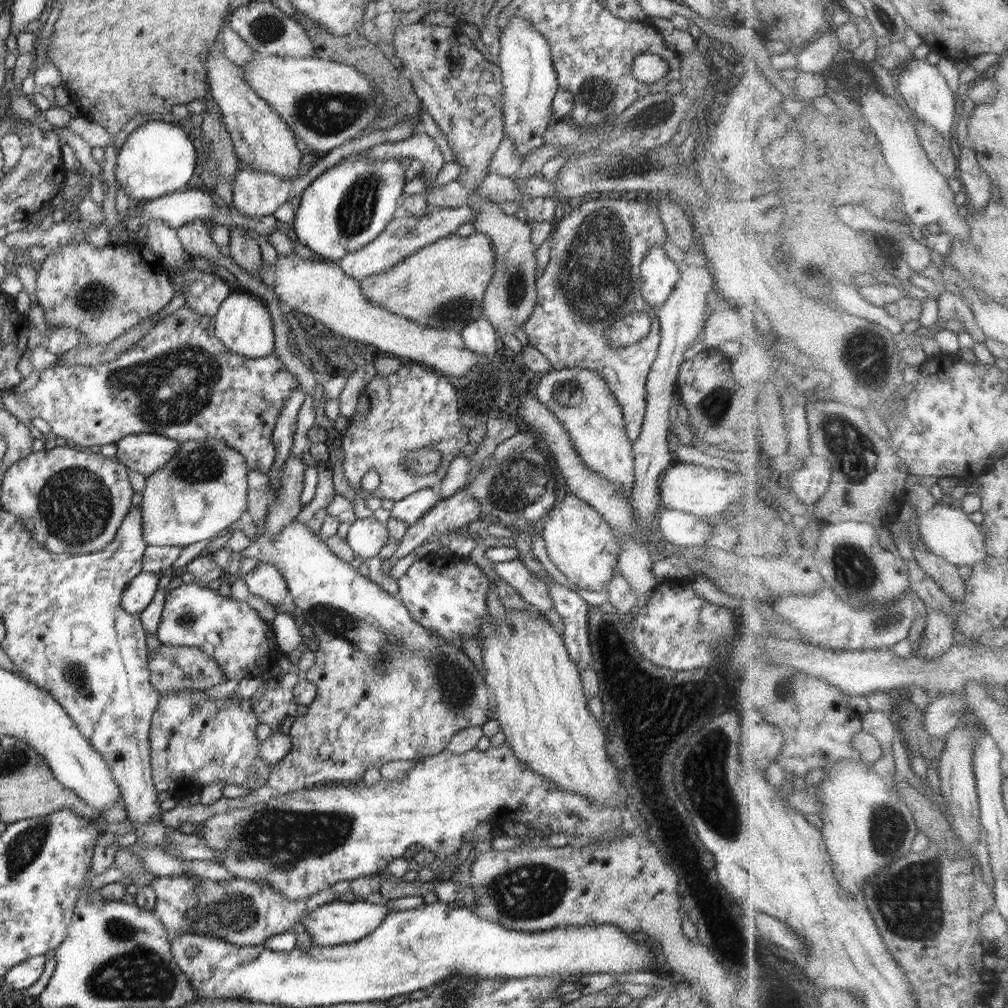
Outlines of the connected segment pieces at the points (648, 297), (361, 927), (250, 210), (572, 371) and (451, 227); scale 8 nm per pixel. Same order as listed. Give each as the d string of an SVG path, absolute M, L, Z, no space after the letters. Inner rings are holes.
M652 246L639 266L643 300L651 309L660 309L680 280L679 266L660 246Z
M381 898L378 904L369 901L344 902L340 899L323 904L300 920L301 931L306 931L312 937L312 944L318 946L336 946L359 941L368 936L374 929L382 925L390 910L387 899Z
M240 162L236 180L231 187L232 202L236 210L242 212L242 216L270 216L279 206L301 195L309 187L306 176L286 180L270 172L254 170Z
M580 367L551 368L538 382L536 394L569 432L580 460L629 494L635 479L633 442L626 434L620 403L604 378L596 371Z
M466 205L456 209L427 206L426 214L422 217L413 215L403 217L396 216L393 218L394 220L386 226L386 230L375 240L367 243L362 249L346 253L346 256L338 260L338 265L346 276L350 276L350 278L358 281L373 274L386 272L407 256L411 256L414 251L428 247L430 244L446 238L446 236L455 235L455 232L458 231L458 228L460 228L462 224L476 222L476 214L478 214L476 209L470 209L470 207Z

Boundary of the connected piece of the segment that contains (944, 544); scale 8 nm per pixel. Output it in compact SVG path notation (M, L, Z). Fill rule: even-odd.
M950 498L941 501L932 512L921 516L920 538L923 538L923 542L932 552L957 565L968 564L974 567L988 555L986 539L979 524L970 518L969 512Z

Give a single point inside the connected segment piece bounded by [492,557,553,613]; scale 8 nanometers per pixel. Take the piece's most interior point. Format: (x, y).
(534, 591)

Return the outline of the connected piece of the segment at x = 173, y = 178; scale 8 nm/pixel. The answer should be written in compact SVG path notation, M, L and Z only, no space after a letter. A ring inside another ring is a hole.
M147 120L138 126L138 128L135 128L130 133L130 136L126 137L124 144L121 144L118 148L115 181L120 182L124 193L130 199L155 200L160 196L167 196L177 191L186 191L188 182L194 176L194 172L196 172L196 162L198 162L198 154L194 147L193 138L185 130L182 122Z

